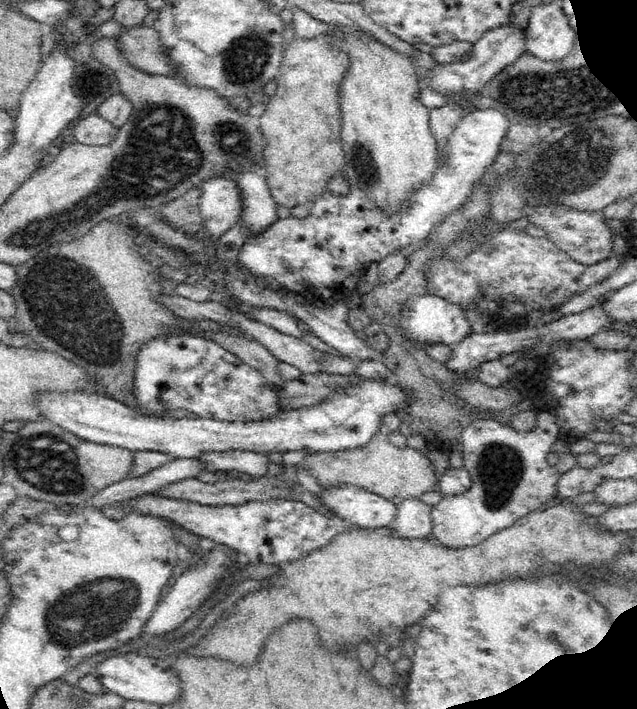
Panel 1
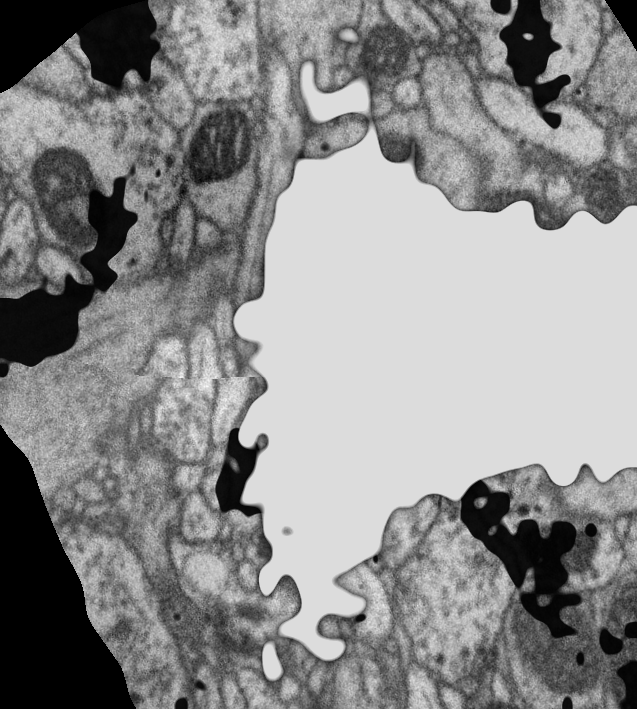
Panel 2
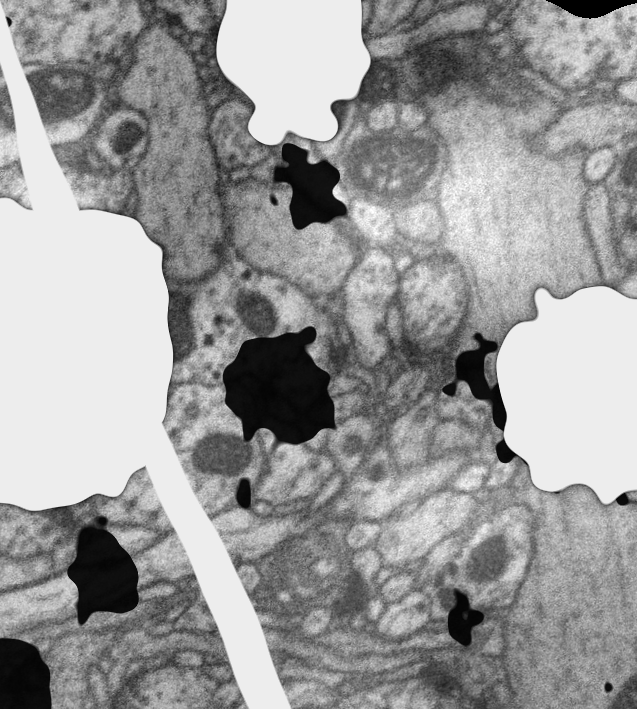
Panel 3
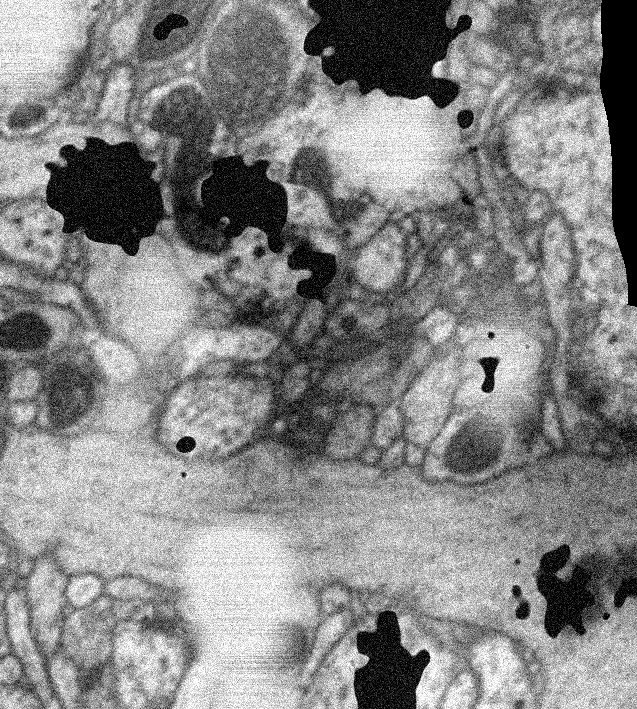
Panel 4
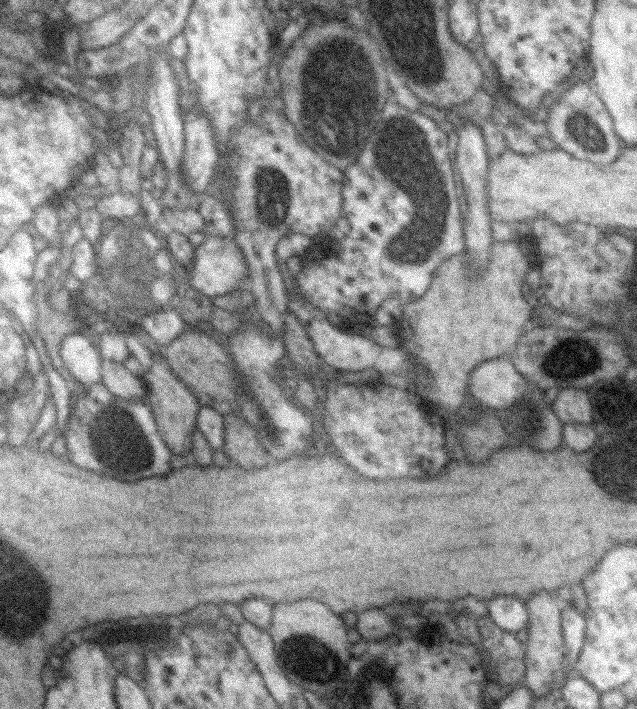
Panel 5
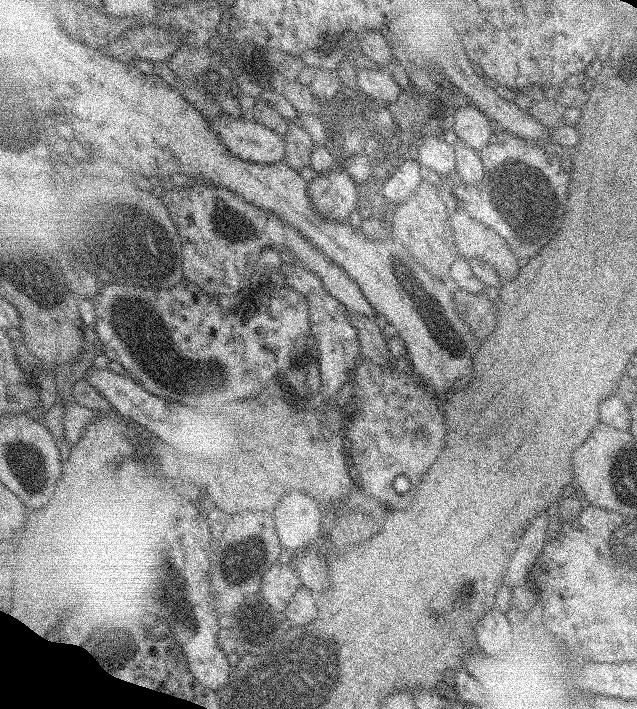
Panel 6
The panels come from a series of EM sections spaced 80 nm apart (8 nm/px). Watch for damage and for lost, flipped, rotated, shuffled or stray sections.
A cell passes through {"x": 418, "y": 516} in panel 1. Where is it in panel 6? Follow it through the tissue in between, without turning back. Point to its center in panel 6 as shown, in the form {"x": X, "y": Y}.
{"x": 473, "y": 127}

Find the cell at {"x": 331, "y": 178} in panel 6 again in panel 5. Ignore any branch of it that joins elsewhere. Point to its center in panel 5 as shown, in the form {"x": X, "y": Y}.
{"x": 218, "y": 269}

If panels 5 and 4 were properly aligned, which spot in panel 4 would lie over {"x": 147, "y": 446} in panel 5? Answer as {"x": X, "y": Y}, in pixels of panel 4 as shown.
{"x": 449, "y": 446}

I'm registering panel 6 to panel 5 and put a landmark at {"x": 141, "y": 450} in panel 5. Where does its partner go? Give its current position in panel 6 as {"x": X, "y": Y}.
{"x": 523, "y": 227}

